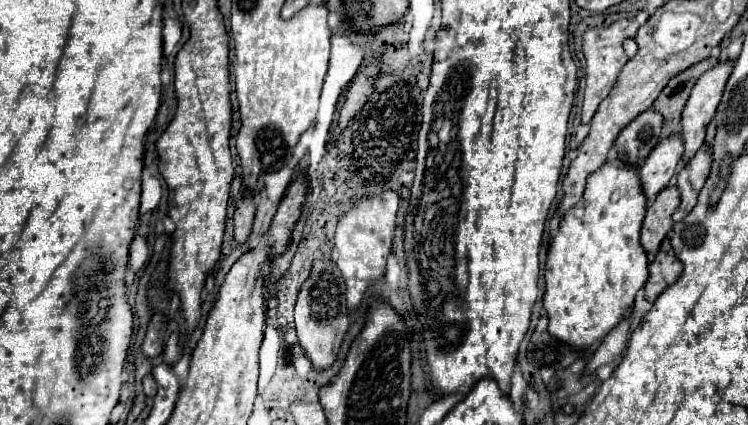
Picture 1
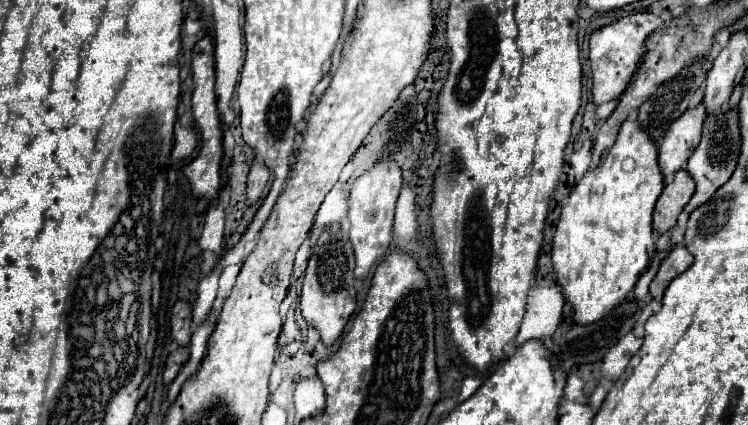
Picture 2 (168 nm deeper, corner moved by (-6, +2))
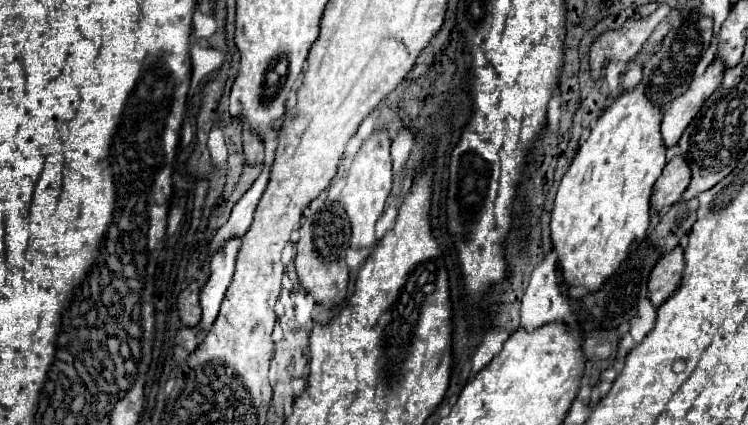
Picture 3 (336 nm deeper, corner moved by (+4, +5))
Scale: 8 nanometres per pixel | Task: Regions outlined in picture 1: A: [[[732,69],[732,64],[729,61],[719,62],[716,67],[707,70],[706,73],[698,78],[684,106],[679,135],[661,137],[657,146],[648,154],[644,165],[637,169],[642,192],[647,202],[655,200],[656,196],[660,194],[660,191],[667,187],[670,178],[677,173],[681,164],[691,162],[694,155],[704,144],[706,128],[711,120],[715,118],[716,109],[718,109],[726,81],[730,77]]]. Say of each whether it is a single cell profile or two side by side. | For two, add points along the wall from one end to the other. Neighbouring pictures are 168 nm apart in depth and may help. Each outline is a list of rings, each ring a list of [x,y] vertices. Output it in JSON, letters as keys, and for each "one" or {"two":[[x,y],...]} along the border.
{"A":{"two":[[679,134],[682,142],[682,155],[680,159],[682,163]]}}

